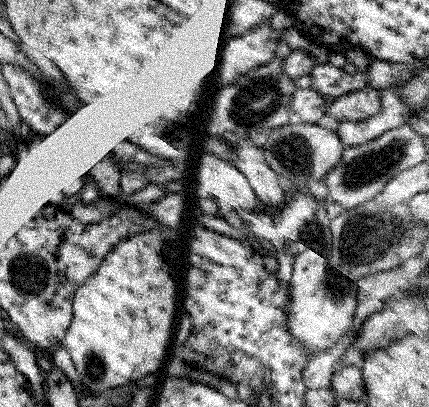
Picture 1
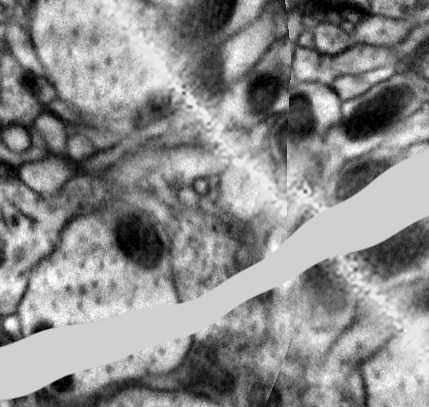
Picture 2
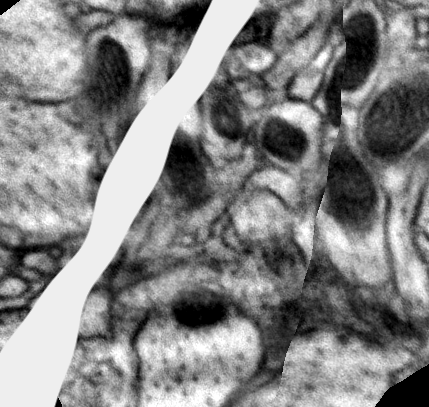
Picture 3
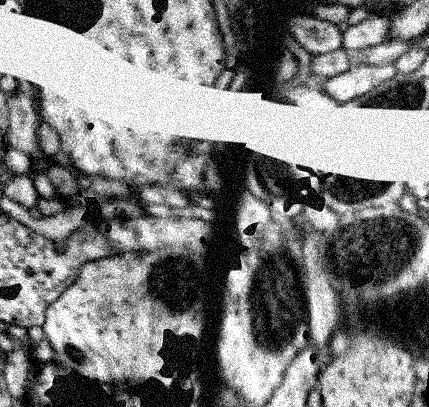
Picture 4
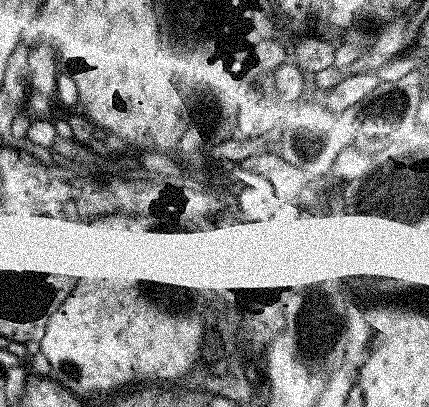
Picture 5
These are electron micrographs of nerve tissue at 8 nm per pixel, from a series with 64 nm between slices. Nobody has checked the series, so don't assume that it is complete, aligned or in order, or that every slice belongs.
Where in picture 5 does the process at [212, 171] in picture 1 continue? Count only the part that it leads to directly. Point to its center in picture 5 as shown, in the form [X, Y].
[270, 209]

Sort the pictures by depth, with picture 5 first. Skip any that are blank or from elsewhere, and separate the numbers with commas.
5, 4, 3, 2, 1

